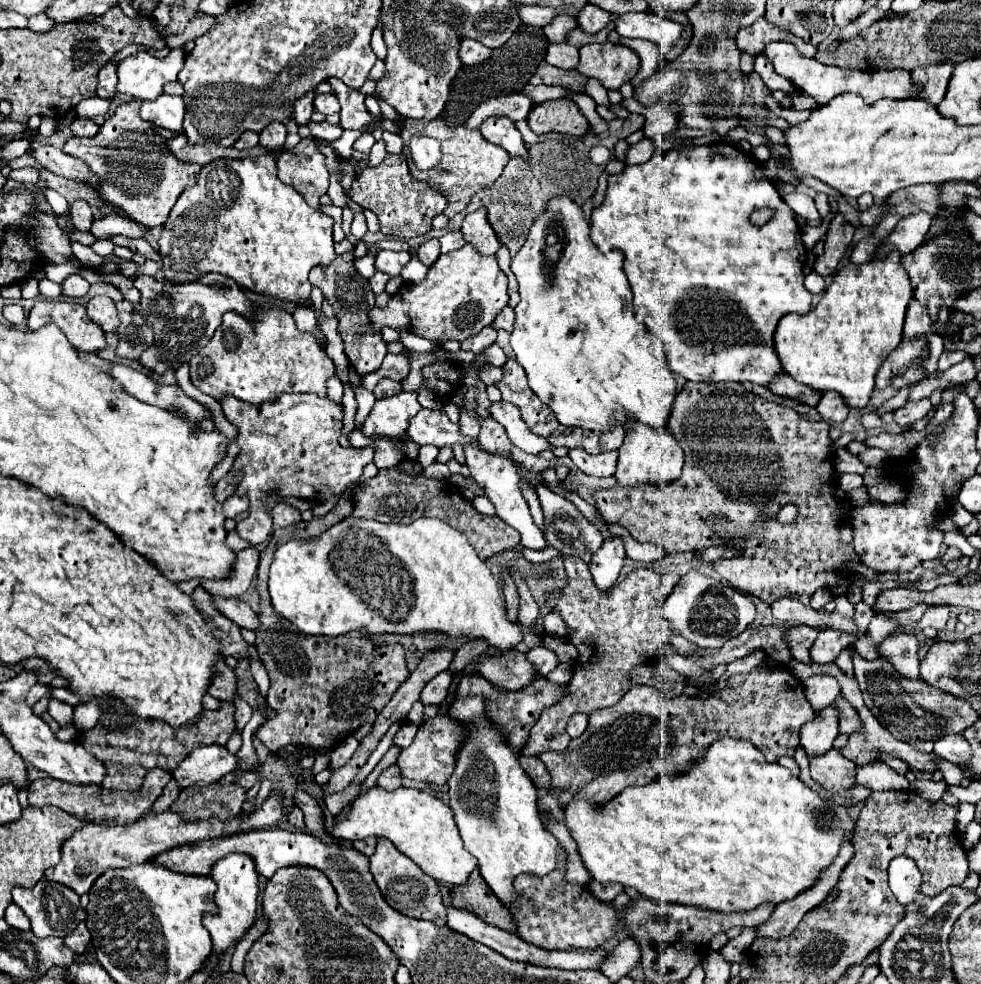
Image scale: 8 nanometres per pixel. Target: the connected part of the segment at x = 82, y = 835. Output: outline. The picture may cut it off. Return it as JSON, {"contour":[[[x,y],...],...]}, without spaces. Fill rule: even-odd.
{"contour":[[[272,794],[254,814],[250,814],[246,820],[240,820],[236,816],[234,820],[228,820],[226,824],[218,820],[196,820],[194,824],[182,824],[174,812],[164,812],[164,814],[150,814],[146,818],[140,818],[138,824],[130,826],[100,826],[100,824],[86,824],[80,830],[76,830],[68,840],[64,840],[60,854],[62,860],[58,866],[54,866],[50,872],[46,872],[46,878],[52,882],[60,882],[68,888],[72,888],[76,894],[86,894],[92,884],[96,882],[98,876],[102,876],[110,868],[128,868],[134,864],[148,862],[152,856],[166,852],[170,848],[198,842],[204,838],[218,838],[222,834],[238,834],[244,830],[258,830],[258,828],[268,828],[274,826],[280,818],[284,816],[284,804],[278,794]],[[82,864],[90,864],[82,868]]]}

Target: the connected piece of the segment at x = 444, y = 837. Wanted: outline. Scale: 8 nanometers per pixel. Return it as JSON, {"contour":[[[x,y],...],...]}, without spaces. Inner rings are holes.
{"contour":[[[378,786],[370,788],[366,794],[358,796],[346,816],[334,824],[334,836],[350,842],[364,840],[368,836],[384,836],[404,856],[408,856],[428,876],[442,882],[444,886],[466,884],[470,872],[478,866],[476,858],[464,850],[454,822],[454,812],[436,796],[414,788],[398,788],[394,792]]]}

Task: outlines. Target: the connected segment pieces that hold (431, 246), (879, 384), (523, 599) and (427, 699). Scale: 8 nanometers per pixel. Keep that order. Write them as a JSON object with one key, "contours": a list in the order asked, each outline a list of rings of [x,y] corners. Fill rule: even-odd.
{"contours":[[[[432,238],[432,240],[426,240],[426,242],[422,242],[420,246],[418,246],[418,250],[416,250],[416,256],[426,264],[426,266],[430,266],[438,256],[440,256],[440,248],[438,248],[438,240],[436,238]]],[[[914,338],[914,340],[902,340],[900,346],[890,352],[890,356],[882,362],[882,366],[876,372],[876,388],[886,388],[890,386],[892,378],[898,376],[910,362],[914,360],[924,360],[924,352],[930,352],[930,346],[924,338]]],[[[514,574],[514,582],[520,592],[520,618],[518,618],[518,622],[526,628],[532,628],[540,616],[540,606],[534,602],[528,586],[524,584],[524,580],[518,574]]],[[[444,670],[442,674],[436,674],[422,690],[420,694],[420,702],[424,706],[432,704],[432,706],[440,706],[450,692],[450,684],[452,684],[452,674],[448,670]]]]}

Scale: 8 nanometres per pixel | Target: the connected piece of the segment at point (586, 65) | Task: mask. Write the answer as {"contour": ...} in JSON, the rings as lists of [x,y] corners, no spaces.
{"contour":[[[602,42],[602,44],[586,44],[580,48],[580,62],[576,70],[586,76],[586,78],[596,78],[606,90],[620,90],[622,84],[630,82],[634,74],[640,68],[640,58],[636,52],[628,52],[626,46],[618,46],[612,42]]]}

